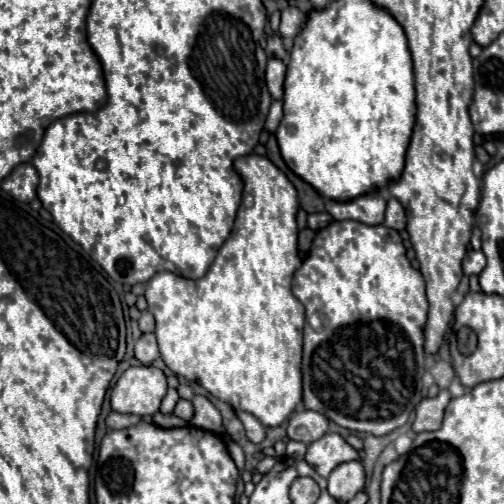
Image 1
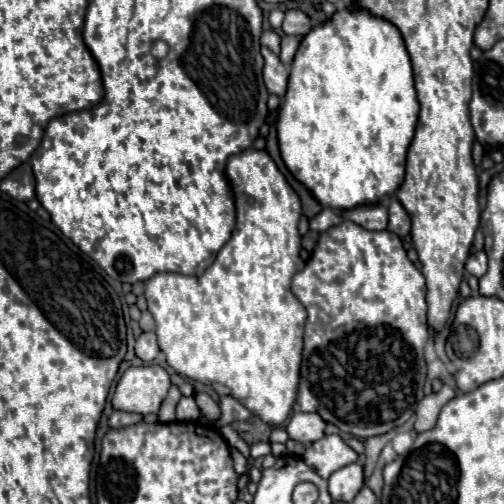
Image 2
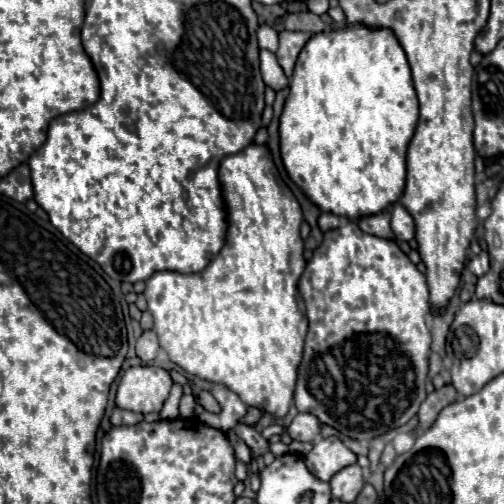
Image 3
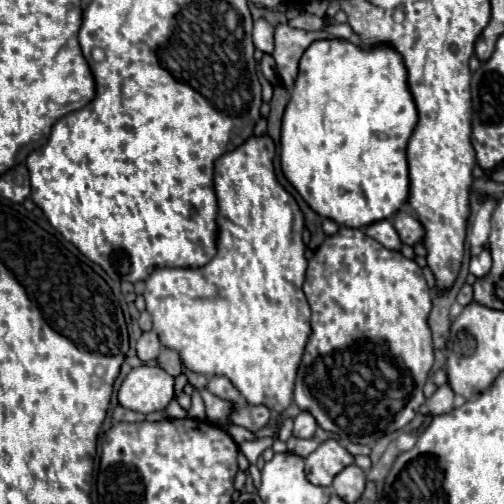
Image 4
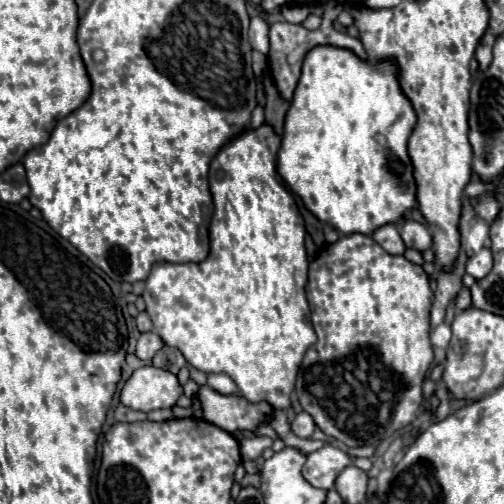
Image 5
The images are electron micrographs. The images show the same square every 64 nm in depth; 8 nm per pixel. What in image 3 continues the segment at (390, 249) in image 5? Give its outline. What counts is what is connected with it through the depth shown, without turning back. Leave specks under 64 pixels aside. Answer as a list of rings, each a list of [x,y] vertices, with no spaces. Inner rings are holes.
[[[388,212],[368,216],[368,218],[360,218],[358,226],[366,234],[372,234],[372,236],[378,236],[378,238],[384,238],[384,240],[394,240],[394,232],[390,228],[390,214]]]

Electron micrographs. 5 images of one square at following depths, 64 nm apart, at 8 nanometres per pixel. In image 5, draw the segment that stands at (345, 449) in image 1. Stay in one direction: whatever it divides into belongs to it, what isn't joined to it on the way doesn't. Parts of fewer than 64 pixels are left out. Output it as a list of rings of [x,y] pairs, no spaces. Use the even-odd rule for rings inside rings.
[[[322,446],[320,450],[308,454],[302,474],[312,486],[330,490],[330,488],[334,488],[336,476],[350,464],[352,464],[352,458],[346,452],[342,452],[340,448]]]

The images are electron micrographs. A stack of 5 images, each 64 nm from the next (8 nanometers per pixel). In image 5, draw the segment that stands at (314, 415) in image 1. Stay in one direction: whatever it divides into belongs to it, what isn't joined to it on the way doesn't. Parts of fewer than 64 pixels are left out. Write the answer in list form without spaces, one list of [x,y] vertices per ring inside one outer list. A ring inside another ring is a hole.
[[[300,412],[296,414],[294,422],[292,422],[292,432],[298,436],[298,438],[310,438],[312,432],[314,432],[316,424],[312,420],[312,416],[308,416],[308,412]]]

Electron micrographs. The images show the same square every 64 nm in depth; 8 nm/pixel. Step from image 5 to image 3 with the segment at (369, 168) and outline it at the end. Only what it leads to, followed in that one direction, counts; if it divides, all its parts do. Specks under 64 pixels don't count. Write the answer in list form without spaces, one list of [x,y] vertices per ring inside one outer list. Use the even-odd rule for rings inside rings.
[[[346,24],[340,30],[328,30],[322,34],[314,34],[308,44],[302,48],[296,68],[294,68],[294,76],[290,80],[290,94],[286,98],[284,104],[284,112],[280,116],[280,152],[282,152],[282,162],[284,168],[290,176],[290,180],[304,192],[304,196],[318,206],[322,212],[330,212],[348,220],[360,220],[366,216],[374,216],[374,214],[382,214],[386,212],[392,204],[396,204],[404,192],[404,184],[406,184],[406,148],[408,142],[414,134],[418,122],[418,100],[416,100],[416,92],[412,86],[412,76],[410,76],[410,66],[406,60],[406,54],[402,50],[402,46],[398,44],[398,40],[394,38],[394,34],[390,30],[370,30],[366,26],[352,26]]]

